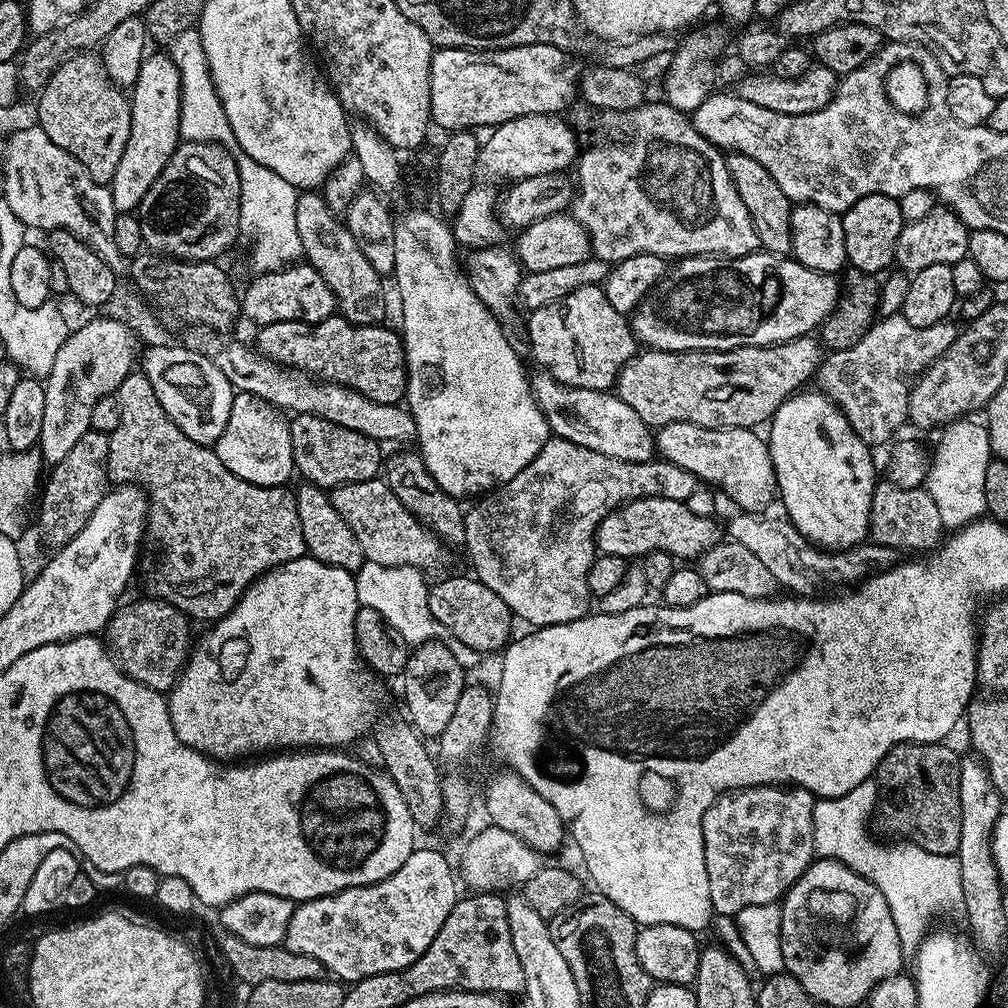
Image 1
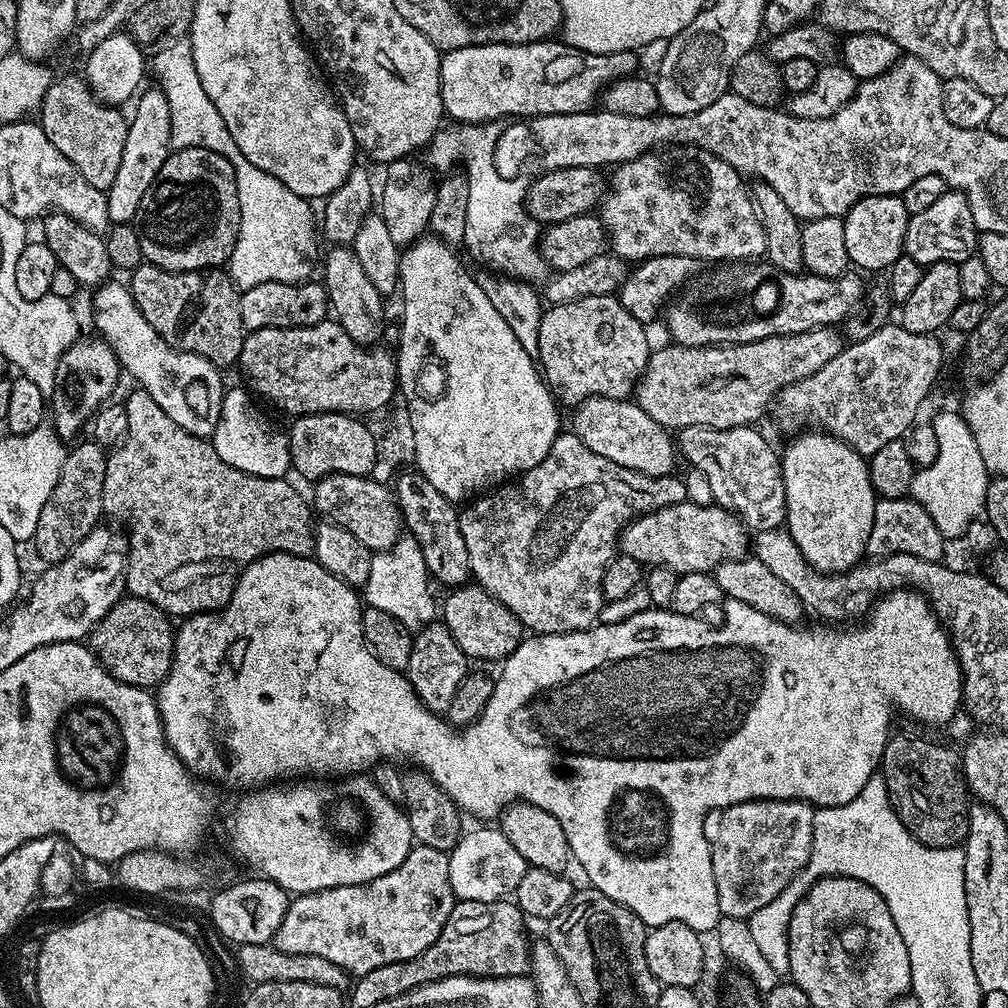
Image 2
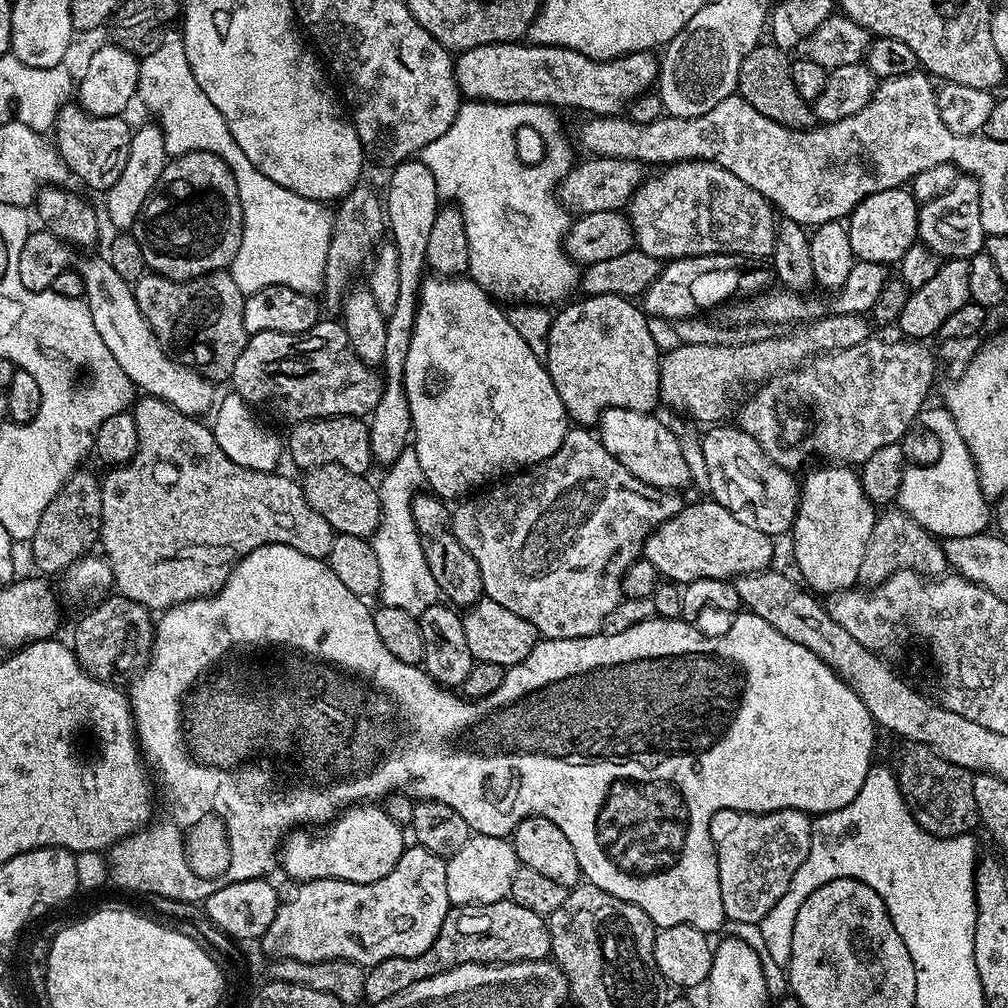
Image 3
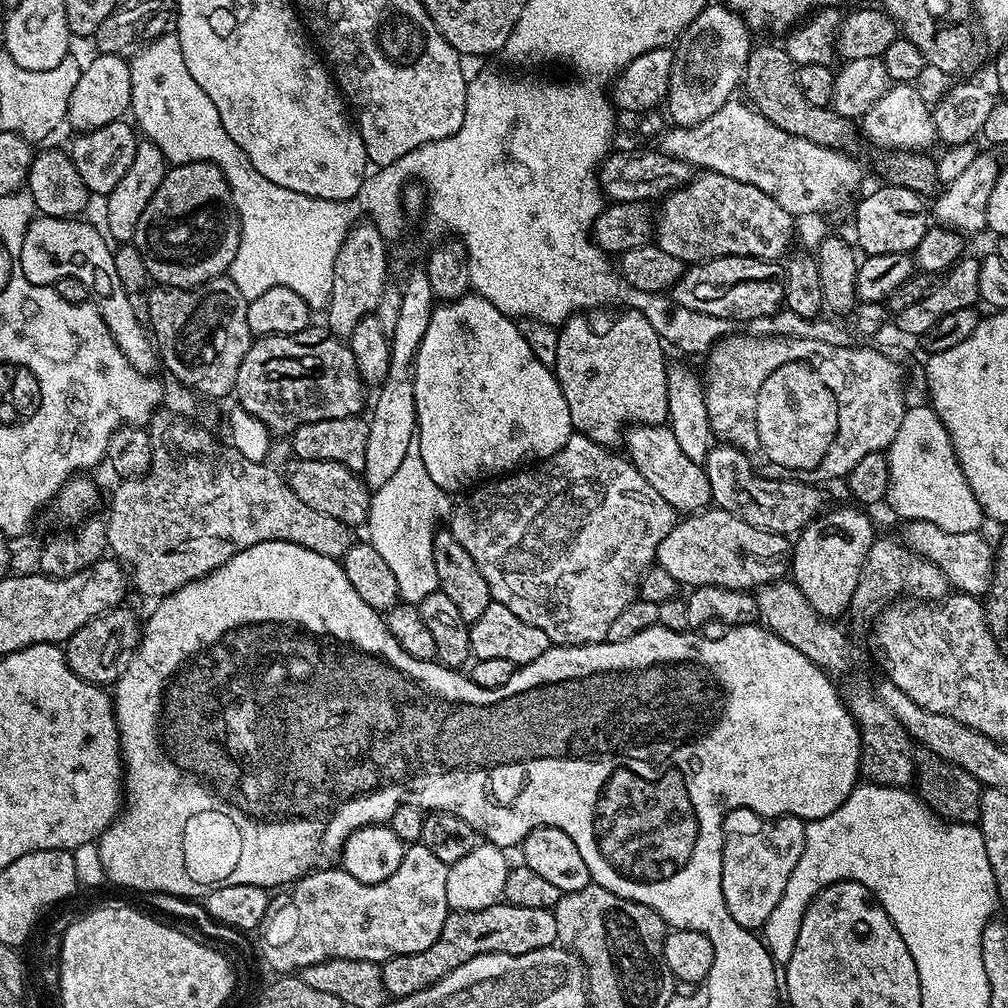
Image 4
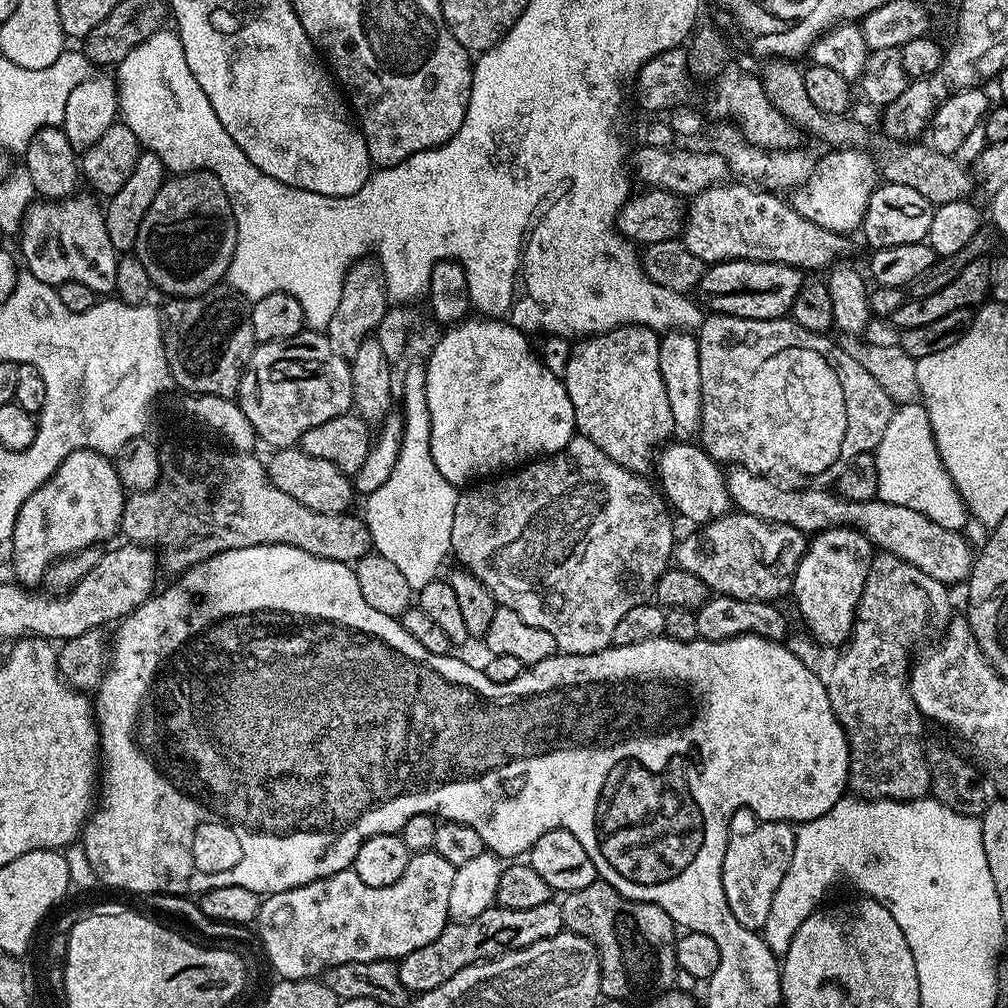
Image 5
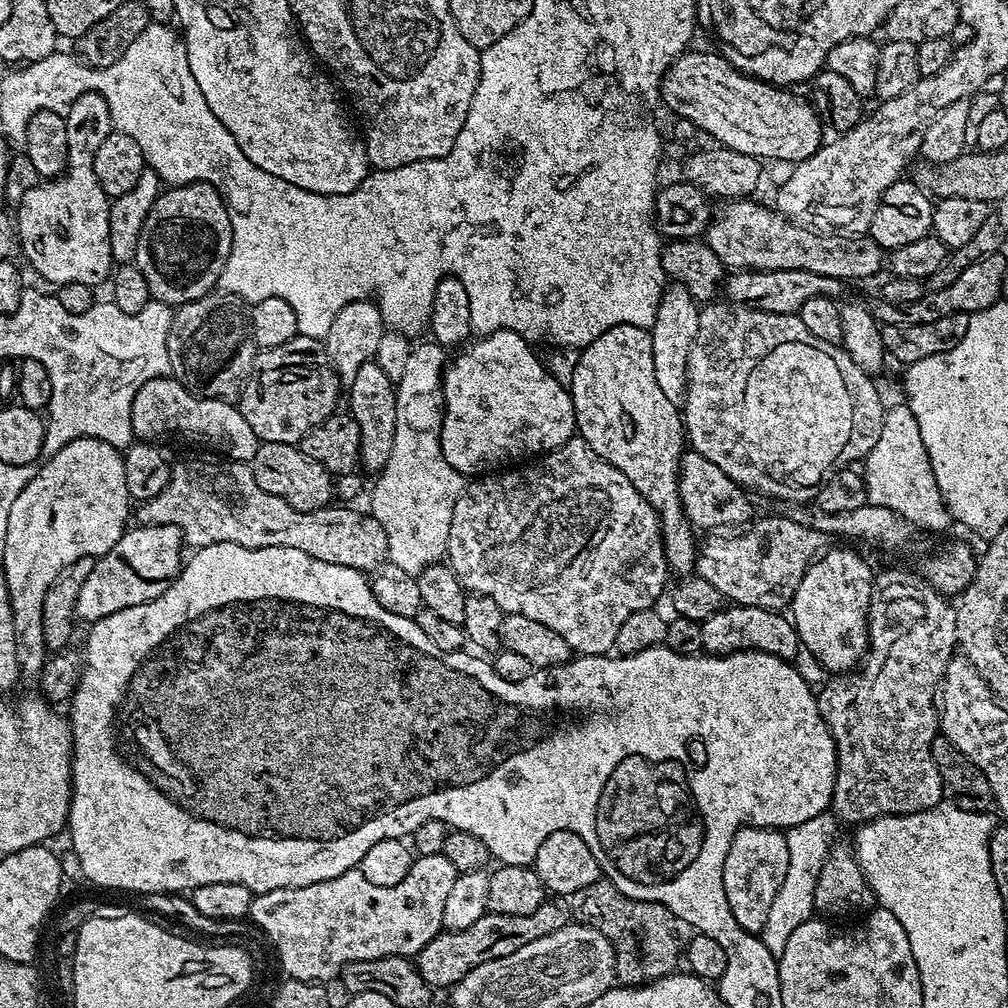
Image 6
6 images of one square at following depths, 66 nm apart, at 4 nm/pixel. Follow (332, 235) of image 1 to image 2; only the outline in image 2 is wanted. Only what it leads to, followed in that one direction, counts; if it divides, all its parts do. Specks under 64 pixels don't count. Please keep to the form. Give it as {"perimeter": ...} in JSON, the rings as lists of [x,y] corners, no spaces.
{"perimeter":[[[332,246],[328,248],[328,257],[324,260],[324,277],[322,283],[328,292],[328,302],[331,315],[336,323],[354,338],[354,342],[365,346],[372,346],[384,332],[384,304],[385,297],[374,290],[374,282],[370,282],[370,274],[362,270],[362,262],[352,253],[351,247]]]}

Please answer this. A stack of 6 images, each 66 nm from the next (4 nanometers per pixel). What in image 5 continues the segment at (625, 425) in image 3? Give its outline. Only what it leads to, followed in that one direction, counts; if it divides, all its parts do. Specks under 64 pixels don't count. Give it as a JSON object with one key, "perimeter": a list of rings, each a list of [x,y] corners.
{"perimeter":[[[669,442],[665,444],[659,449],[654,472],[655,475],[660,475],[659,487],[662,489],[665,501],[677,513],[680,511],[686,519],[693,520],[693,525],[703,526],[719,516],[729,515],[733,503],[728,493],[725,473],[721,465],[713,460],[699,443]]]}

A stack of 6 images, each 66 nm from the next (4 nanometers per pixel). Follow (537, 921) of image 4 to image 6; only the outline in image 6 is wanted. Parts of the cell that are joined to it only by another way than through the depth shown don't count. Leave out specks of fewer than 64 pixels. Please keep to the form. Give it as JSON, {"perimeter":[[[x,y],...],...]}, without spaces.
{"perimeter":[[[546,898],[534,914],[494,914],[485,912],[474,926],[441,930],[415,957],[416,969],[433,990],[451,990],[454,985],[470,970],[482,966],[482,962],[494,962],[494,958],[506,958],[506,954],[514,954],[514,950],[522,950],[522,946],[530,946],[530,942],[538,942],[538,938],[546,938],[546,934],[554,934],[554,930],[562,930],[572,920],[572,909],[564,898]]]}

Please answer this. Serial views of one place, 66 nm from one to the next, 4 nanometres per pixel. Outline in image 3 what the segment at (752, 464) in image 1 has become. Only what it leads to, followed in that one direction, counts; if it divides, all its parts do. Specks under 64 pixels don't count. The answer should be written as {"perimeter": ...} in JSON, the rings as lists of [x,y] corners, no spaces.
{"perimeter":[[[712,426],[708,432],[700,436],[700,446],[703,457],[706,458],[707,473],[710,476],[709,493],[711,499],[721,504],[738,522],[750,526],[750,530],[762,530],[762,534],[773,538],[791,533],[792,523],[796,517],[796,507],[800,505],[800,484],[795,480],[793,473],[786,468],[779,468],[771,458],[738,426],[732,428],[720,428],[724,426]]]}

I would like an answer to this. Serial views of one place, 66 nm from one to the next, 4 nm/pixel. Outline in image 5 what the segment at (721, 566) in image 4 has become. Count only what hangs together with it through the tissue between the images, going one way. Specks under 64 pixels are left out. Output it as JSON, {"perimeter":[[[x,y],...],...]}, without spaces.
{"perimeter":[[[736,510],[726,516],[719,516],[708,524],[697,527],[684,541],[674,548],[674,560],[683,572],[694,574],[706,582],[713,593],[722,596],[733,596],[735,600],[779,601],[779,596],[787,597],[792,590],[792,579],[798,570],[798,562],[808,549],[809,537],[789,524],[772,524],[762,518],[747,516]]]}

